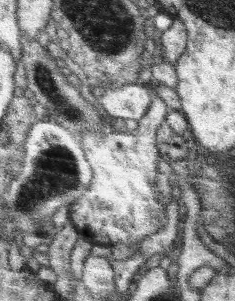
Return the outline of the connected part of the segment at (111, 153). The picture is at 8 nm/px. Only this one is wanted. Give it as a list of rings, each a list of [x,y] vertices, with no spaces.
[[[153,95],[152,103],[147,113],[138,119],[138,128],[131,133],[120,131],[86,131],[79,137],[80,144],[85,151],[86,159],[93,168],[91,186],[75,203],[69,207],[70,221],[74,223],[79,238],[86,239],[92,246],[109,246],[122,243],[129,248],[140,244],[143,239],[155,235],[165,225],[165,207],[157,193],[157,174],[159,149],[157,146],[158,127],[166,121],[170,109],[159,96]]]

